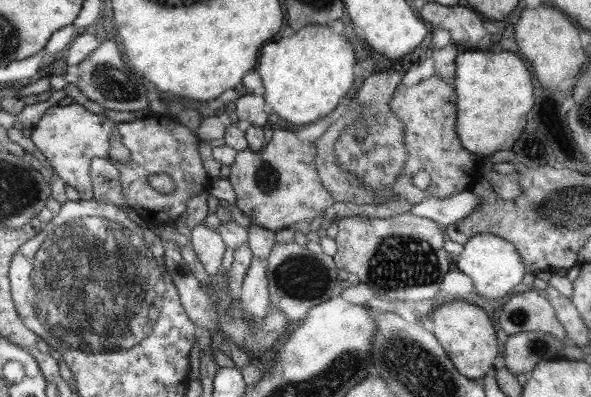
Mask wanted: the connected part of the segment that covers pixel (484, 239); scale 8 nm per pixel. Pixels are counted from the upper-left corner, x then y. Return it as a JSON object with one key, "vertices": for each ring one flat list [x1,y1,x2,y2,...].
{"vertices":[[483,233,473,236,463,246,463,253,457,260,457,268,471,278,480,298,483,296,489,299,503,298,507,292,513,290,513,286,517,286,523,280,527,266,525,266,524,260,521,260,520,252,508,239]]}

